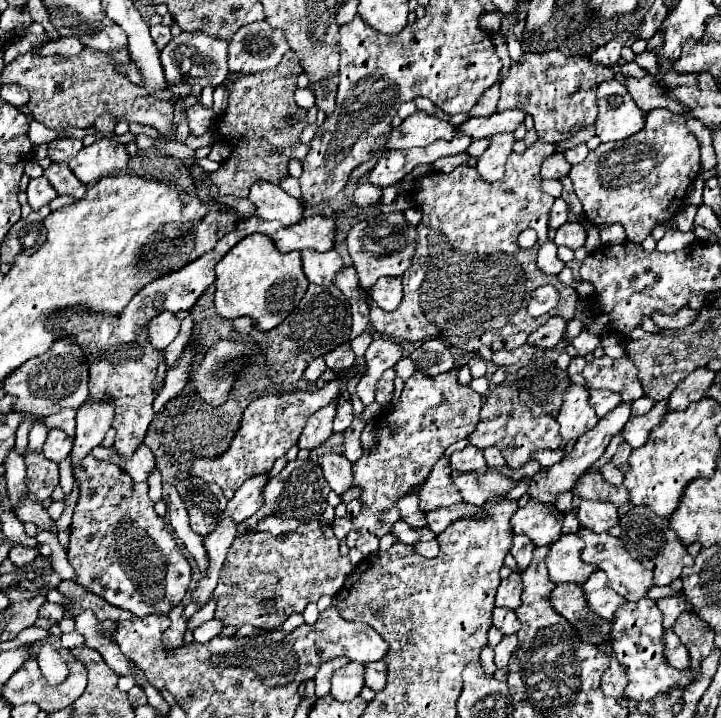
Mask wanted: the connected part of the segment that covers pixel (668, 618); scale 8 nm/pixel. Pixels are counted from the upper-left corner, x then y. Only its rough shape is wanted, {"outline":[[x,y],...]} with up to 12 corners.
{"outline":[[683,596],[659,598],[663,628],[671,628],[675,618],[687,610]]}

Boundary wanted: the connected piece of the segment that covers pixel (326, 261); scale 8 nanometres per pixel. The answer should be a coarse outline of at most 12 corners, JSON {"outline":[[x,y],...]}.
{"outline":[[301,250],[309,282],[333,284],[343,268],[337,250]]}

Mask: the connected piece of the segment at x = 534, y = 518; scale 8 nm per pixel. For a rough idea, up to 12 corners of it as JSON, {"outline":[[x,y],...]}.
{"outline":[[531,498],[513,514],[515,534],[535,546],[561,536],[563,512]]}

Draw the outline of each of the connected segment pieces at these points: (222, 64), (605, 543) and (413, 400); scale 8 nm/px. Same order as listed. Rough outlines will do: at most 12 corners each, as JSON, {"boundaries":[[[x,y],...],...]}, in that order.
{"boundaries":[[[181,32],[161,50],[169,84],[219,86],[227,42]],[[579,526],[581,560],[607,574],[609,586],[639,600],[651,572],[619,538]],[[415,372],[353,464],[365,556],[445,448],[475,430],[481,394]]]}

